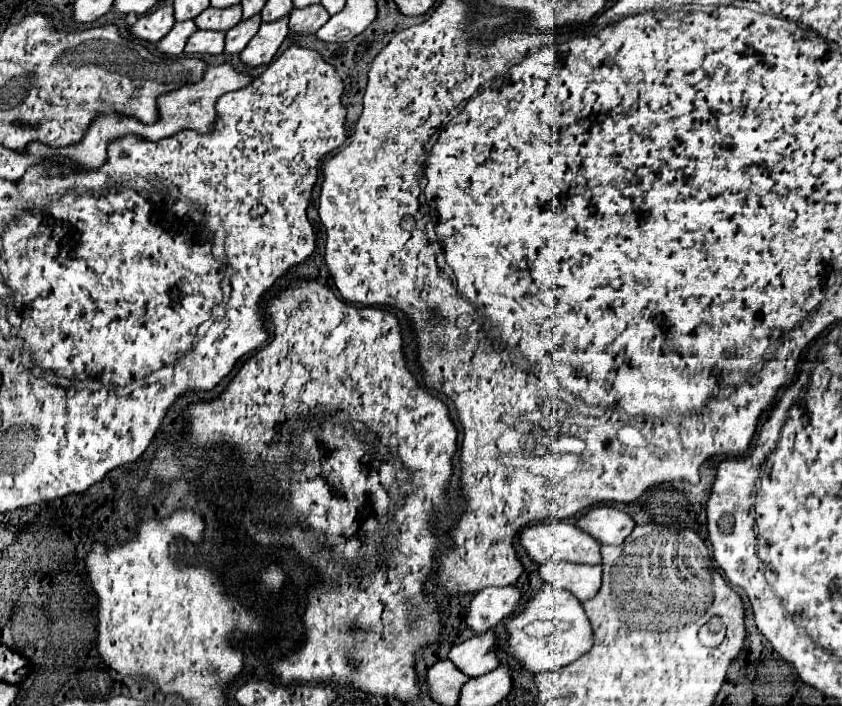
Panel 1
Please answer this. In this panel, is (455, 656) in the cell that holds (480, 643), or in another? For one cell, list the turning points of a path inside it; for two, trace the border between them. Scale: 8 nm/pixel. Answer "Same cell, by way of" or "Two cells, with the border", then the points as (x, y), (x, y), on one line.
Same cell, by way of (467, 648)

